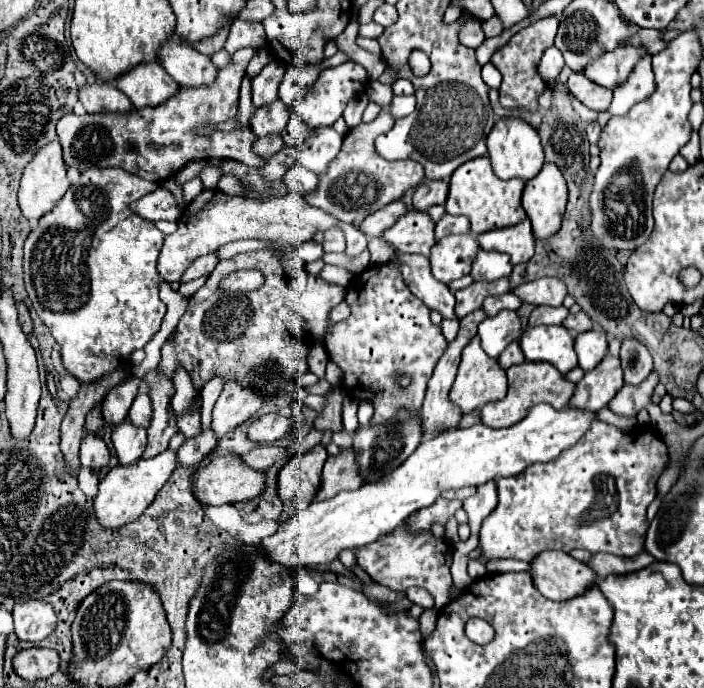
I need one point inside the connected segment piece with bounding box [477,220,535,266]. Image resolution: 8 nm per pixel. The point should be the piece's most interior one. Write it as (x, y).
(517, 241)

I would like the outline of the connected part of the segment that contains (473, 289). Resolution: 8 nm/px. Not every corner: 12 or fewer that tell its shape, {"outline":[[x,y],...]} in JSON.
{"outline":[[509,280],[473,282],[455,292],[455,314],[479,310],[487,296],[509,292]]}

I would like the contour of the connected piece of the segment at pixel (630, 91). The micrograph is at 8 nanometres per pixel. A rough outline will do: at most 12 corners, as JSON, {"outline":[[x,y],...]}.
{"outline":[[651,56],[639,58],[623,86],[615,86],[611,116],[627,114],[651,96]]}

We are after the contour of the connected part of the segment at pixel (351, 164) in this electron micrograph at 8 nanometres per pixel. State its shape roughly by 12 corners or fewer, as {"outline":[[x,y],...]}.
{"outline":[[391,86],[367,94],[383,110],[343,138],[307,202],[341,222],[403,198],[423,180],[415,160],[385,160]]}

